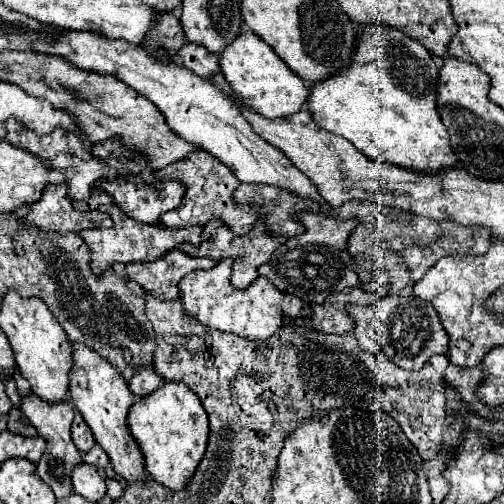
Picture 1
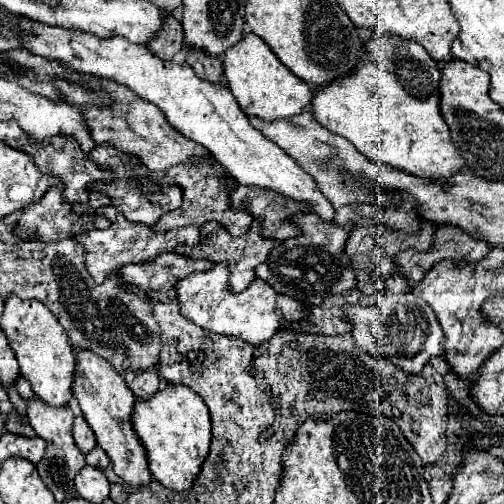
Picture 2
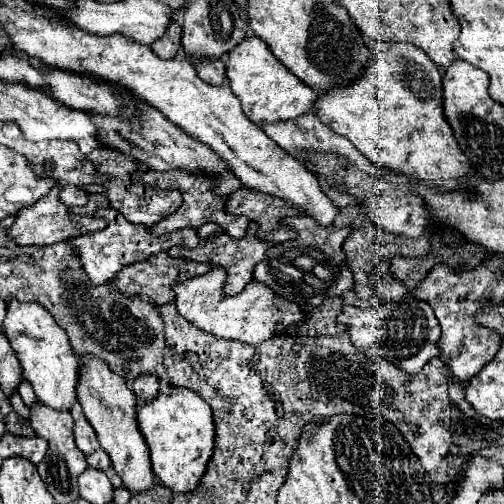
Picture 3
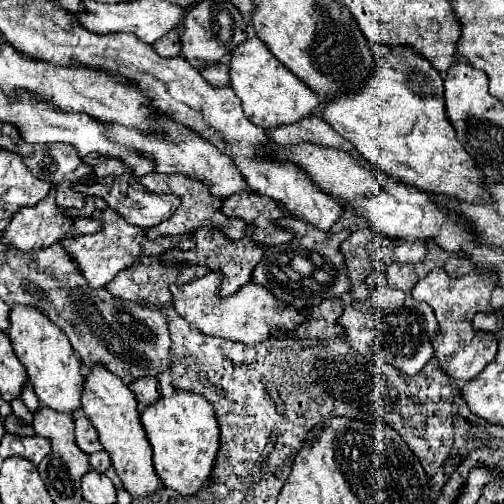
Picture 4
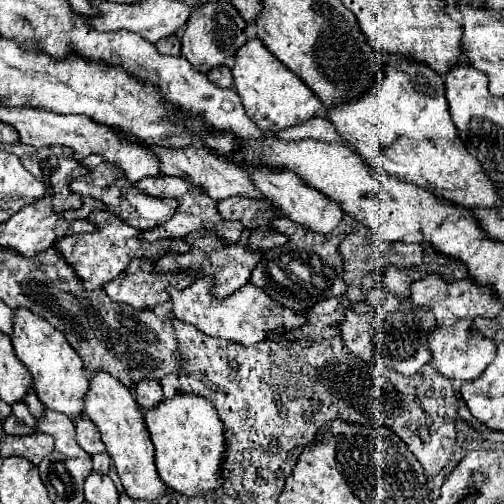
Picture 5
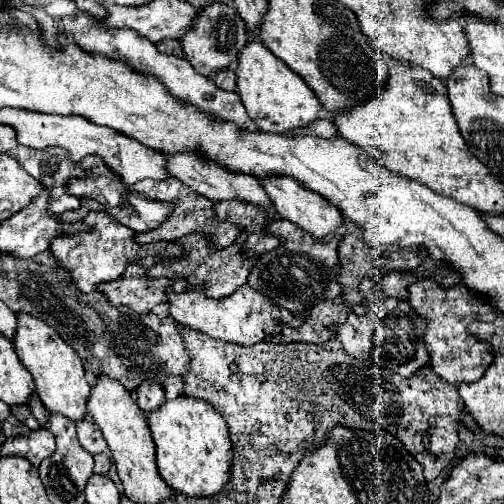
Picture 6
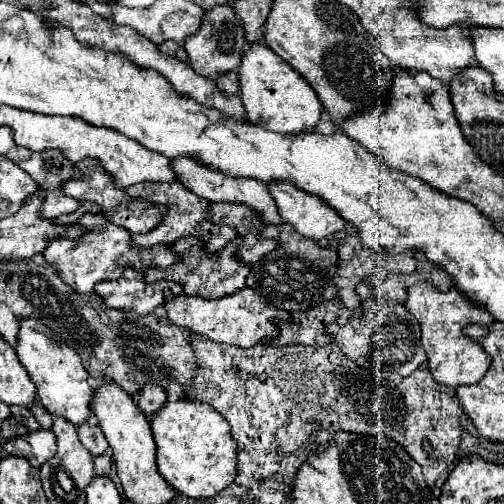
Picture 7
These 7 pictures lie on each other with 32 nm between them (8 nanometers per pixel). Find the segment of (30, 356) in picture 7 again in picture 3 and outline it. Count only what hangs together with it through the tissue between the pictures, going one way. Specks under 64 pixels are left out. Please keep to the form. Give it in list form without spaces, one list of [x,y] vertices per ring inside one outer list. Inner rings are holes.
[[[12,300],[8,304],[4,332],[22,364],[24,378],[32,384],[38,402],[54,408],[54,410],[70,410],[76,404],[76,384],[80,378],[78,358],[72,352],[70,340],[66,332],[52,322],[52,316],[40,308],[40,304],[20,304]]]

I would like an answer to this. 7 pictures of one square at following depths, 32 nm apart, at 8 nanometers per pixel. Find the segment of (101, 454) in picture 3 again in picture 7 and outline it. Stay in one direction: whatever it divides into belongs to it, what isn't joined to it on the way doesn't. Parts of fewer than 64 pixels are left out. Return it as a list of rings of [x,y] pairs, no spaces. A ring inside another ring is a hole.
[[[102,454],[94,458],[94,470],[98,476],[108,476],[110,474],[110,456]]]

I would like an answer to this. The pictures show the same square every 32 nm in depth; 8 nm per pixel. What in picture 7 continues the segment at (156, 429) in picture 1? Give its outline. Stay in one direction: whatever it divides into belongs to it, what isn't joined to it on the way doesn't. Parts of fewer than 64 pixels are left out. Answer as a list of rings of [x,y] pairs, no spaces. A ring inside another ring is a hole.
[[[176,400],[166,402],[166,406],[152,416],[152,434],[156,440],[156,462],[162,478],[180,494],[190,498],[212,498],[222,492],[236,478],[236,442],[232,442],[228,422],[208,404],[194,400]]]

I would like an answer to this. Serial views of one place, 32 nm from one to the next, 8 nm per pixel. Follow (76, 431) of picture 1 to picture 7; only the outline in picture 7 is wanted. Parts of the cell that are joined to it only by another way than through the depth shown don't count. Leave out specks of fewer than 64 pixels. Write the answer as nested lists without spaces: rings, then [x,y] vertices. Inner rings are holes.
[[[88,422],[88,424],[82,424],[82,426],[78,428],[78,436],[80,436],[80,442],[90,450],[92,456],[100,456],[100,454],[104,454],[106,448],[108,448],[108,442],[104,440],[102,430],[100,430],[98,426],[90,424],[90,422]]]

